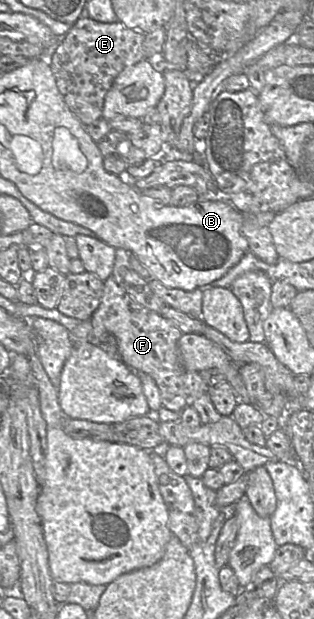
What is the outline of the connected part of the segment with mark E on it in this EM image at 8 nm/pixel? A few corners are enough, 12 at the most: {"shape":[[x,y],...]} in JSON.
{"shape":[[79,18],[46,57],[84,126],[145,34]]}

